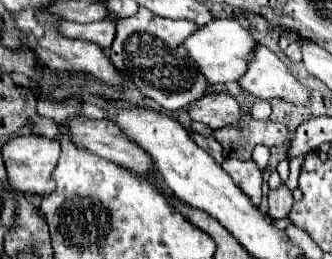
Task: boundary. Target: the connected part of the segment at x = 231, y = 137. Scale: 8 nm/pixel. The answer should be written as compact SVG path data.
M245 111L241 117L241 123L231 123L229 127L215 129L211 137L221 143L225 157L249 159L253 153L253 147L259 143L267 147L285 143L287 127L275 121L257 121L251 117L251 113Z

